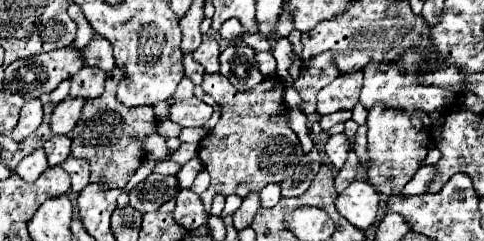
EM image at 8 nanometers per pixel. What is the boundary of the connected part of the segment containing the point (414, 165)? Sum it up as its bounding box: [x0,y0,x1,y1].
[367,104,431,196]

